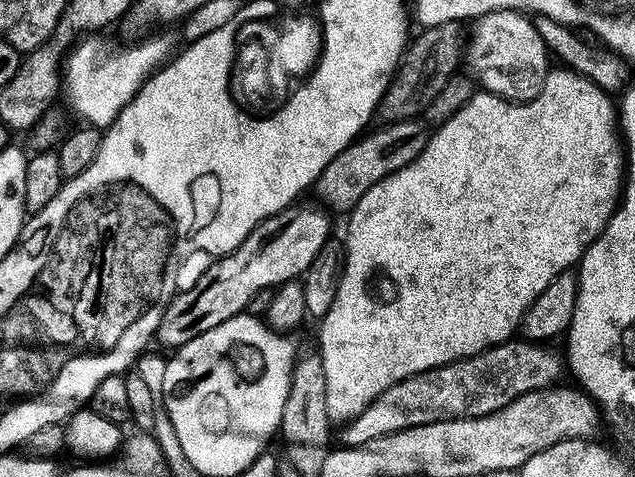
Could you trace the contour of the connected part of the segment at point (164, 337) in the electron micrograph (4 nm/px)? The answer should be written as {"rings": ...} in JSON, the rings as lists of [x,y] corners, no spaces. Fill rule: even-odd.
{"rings":[[[301,204],[261,220],[236,250],[211,259],[211,264],[199,274],[191,288],[183,292],[181,289],[171,296],[156,333],[157,343],[177,350],[192,338],[212,330],[212,326],[220,326],[220,322],[228,322],[228,318],[243,315],[257,292],[265,288],[273,290],[279,284],[304,277],[321,248],[331,239],[332,232],[330,220],[325,216],[327,213],[321,207],[309,208]]]}

